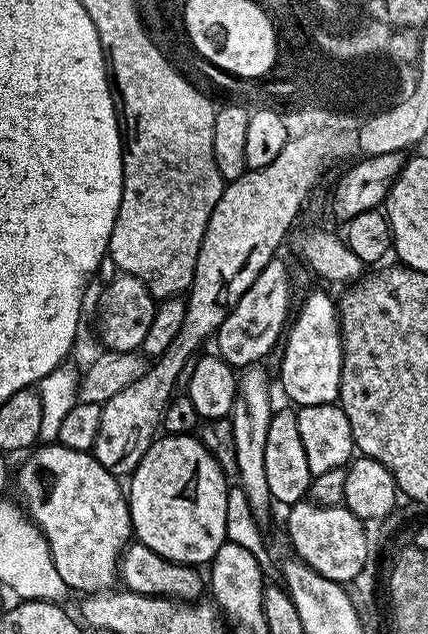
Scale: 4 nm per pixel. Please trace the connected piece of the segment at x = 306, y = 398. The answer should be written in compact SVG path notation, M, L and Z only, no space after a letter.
M326 293L307 295L306 302L293 314L292 324L285 334L281 349L282 366L278 369L278 377L282 380L282 389L287 399L295 401L290 403L301 407L332 405L337 402L342 370L342 328L333 296L330 298Z

